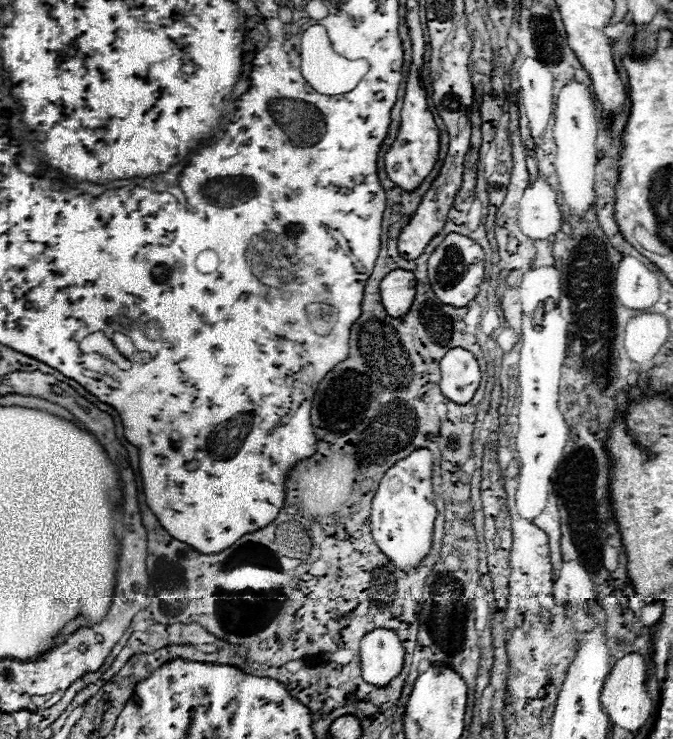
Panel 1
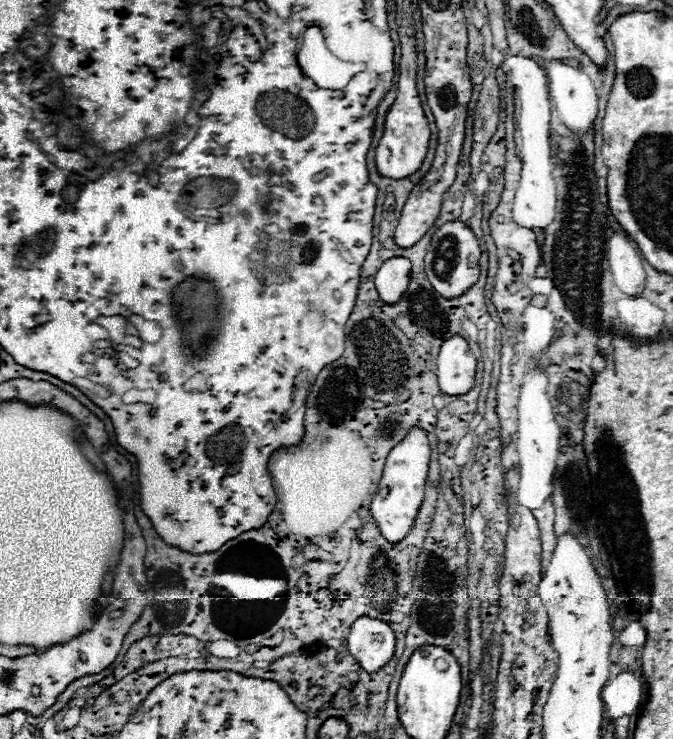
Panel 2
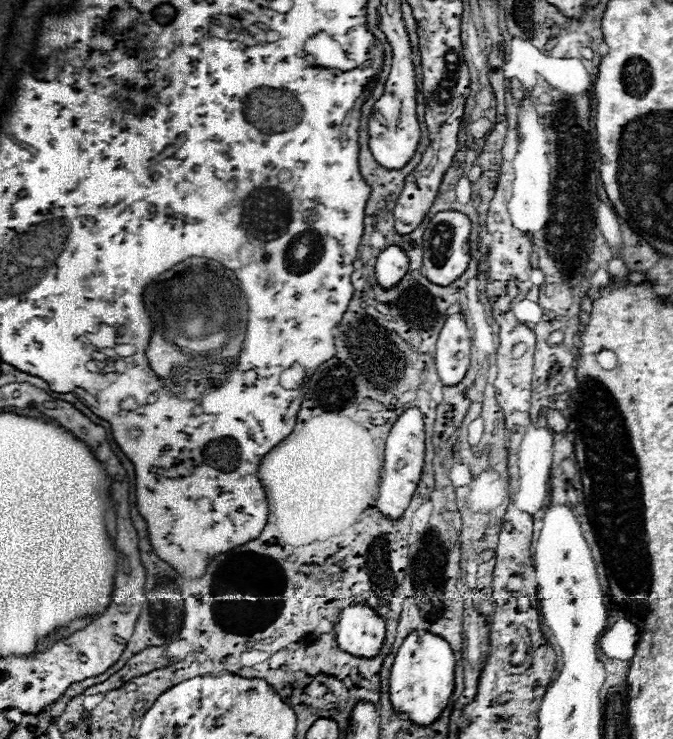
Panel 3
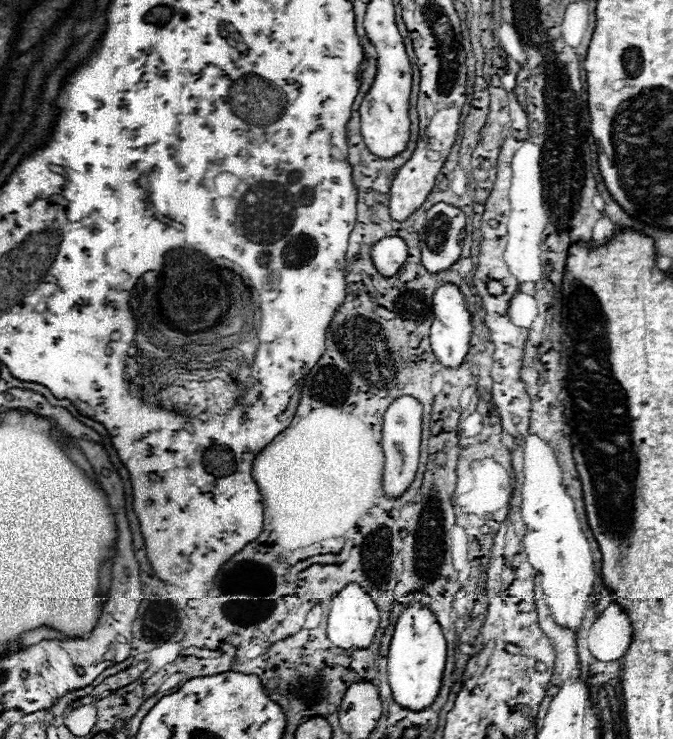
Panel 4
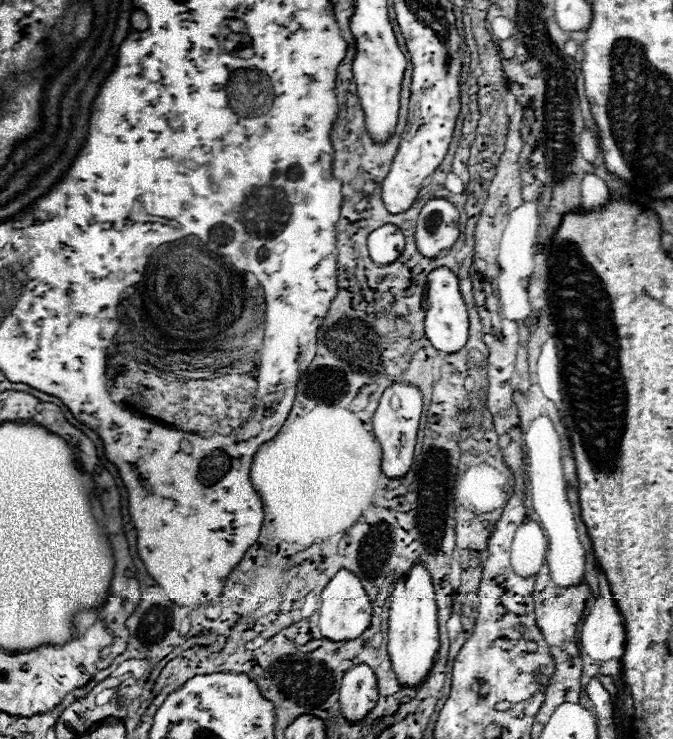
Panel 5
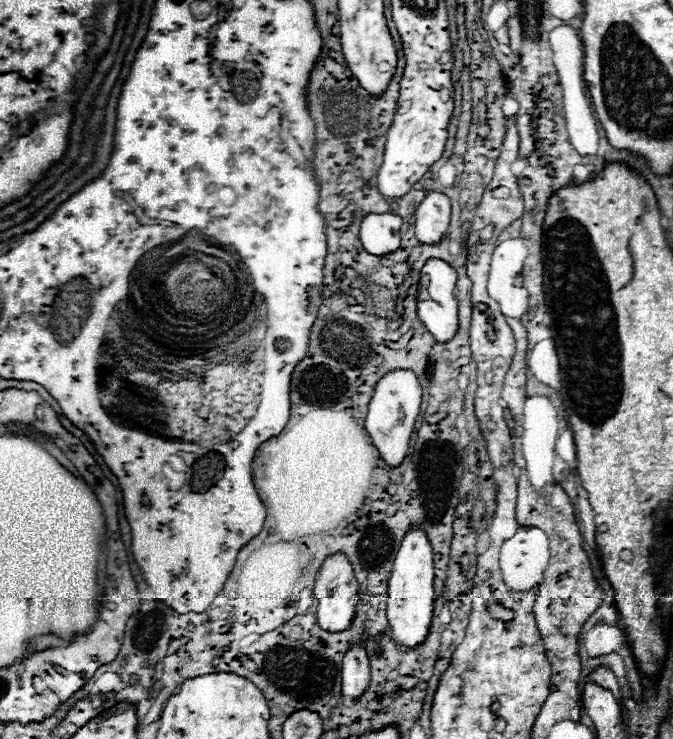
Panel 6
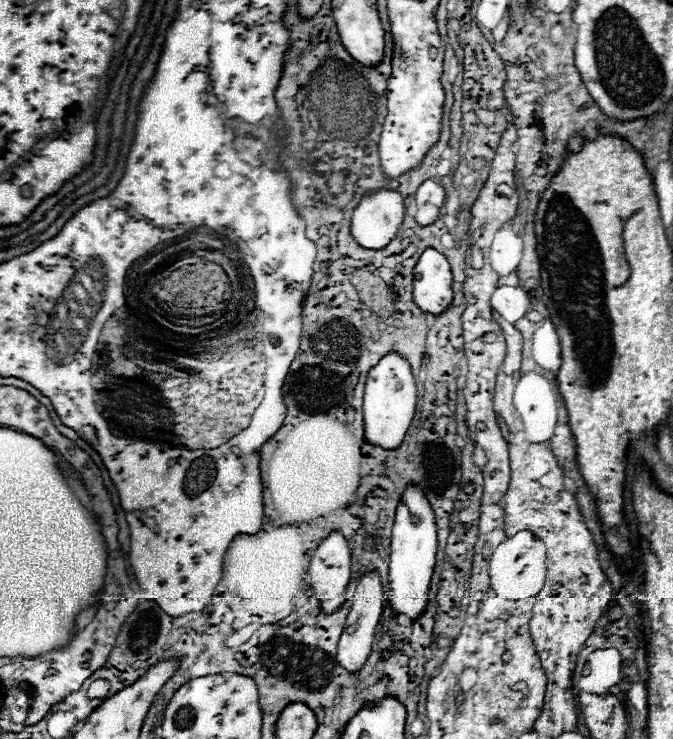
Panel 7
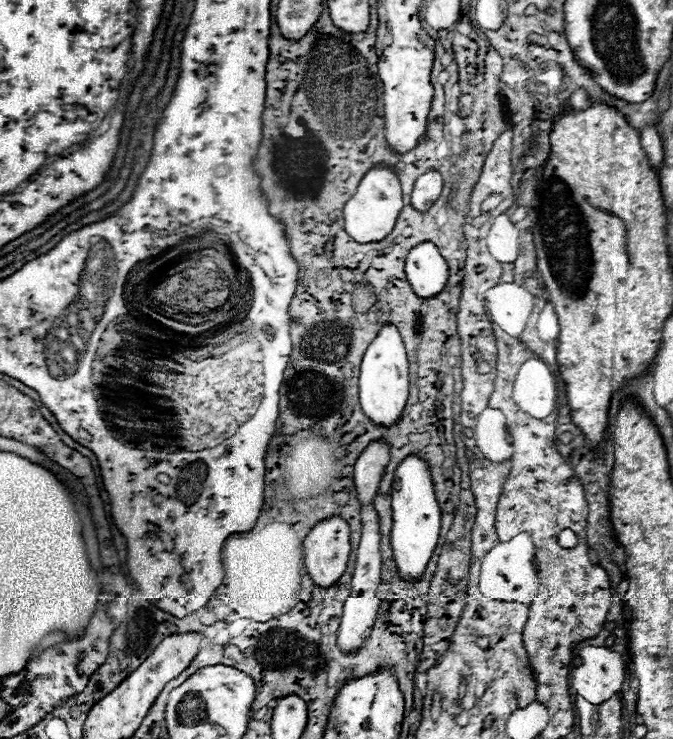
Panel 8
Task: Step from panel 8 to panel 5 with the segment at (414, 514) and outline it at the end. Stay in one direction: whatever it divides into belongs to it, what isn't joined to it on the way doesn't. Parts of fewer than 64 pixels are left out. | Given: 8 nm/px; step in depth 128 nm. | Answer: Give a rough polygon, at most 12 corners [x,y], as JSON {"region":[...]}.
{"region":[[418,560],[388,600],[388,654],[404,684],[438,650],[432,576]]}

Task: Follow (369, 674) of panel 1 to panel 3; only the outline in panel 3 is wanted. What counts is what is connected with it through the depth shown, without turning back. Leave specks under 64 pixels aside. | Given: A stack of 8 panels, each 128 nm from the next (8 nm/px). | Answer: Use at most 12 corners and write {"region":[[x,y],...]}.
{"region":[[350,604],[334,632],[340,650],[372,658],[386,626],[370,606]]}

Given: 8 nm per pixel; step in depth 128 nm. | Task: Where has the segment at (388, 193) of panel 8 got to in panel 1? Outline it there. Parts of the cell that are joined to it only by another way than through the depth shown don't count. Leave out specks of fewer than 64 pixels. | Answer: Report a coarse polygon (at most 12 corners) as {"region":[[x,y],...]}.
{"region":[[396,268],[380,282],[390,316],[404,316],[416,294],[410,270]]}

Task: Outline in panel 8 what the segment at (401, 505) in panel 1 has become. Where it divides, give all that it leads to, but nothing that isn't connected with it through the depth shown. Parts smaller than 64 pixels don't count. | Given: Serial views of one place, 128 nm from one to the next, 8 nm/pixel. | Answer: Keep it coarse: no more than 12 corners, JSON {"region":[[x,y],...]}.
{"region":[[384,324],[360,362],[362,410],[400,418],[410,388],[404,342]]}

